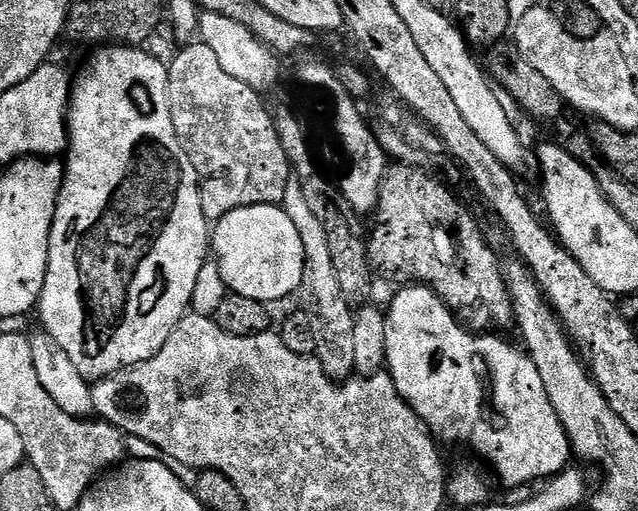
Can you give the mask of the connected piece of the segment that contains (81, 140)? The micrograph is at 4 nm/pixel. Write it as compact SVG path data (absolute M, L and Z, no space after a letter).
M104 45L100 51L84 67L84 72L75 76L72 85L72 98L68 105L68 149L64 168L64 184L60 190L60 201L56 206L56 216L52 222L50 233L50 249L48 250L48 272L42 285L42 293L38 304L43 330L47 331L62 349L66 349L66 357L74 361L76 368L89 381L108 379L119 371L137 367L140 363L150 361L162 345L174 333L176 326L189 314L192 306L194 285L198 285L198 273L202 273L202 265L210 259L210 220L202 213L202 197L200 196L200 178L180 144L178 133L174 129L172 110L170 109L170 81L168 80L168 63L155 59L150 52L140 47L127 45Z

